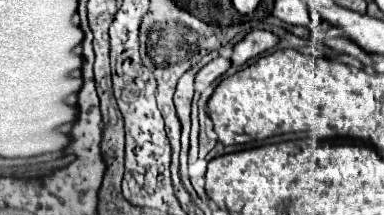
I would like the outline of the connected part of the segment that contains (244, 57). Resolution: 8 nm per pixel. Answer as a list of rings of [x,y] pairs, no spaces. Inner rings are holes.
[[[252,30],[244,36],[244,40],[240,40],[234,46],[232,52],[232,64],[236,66],[244,66],[248,60],[272,50],[276,44],[280,42],[280,38],[274,32],[268,30]]]

